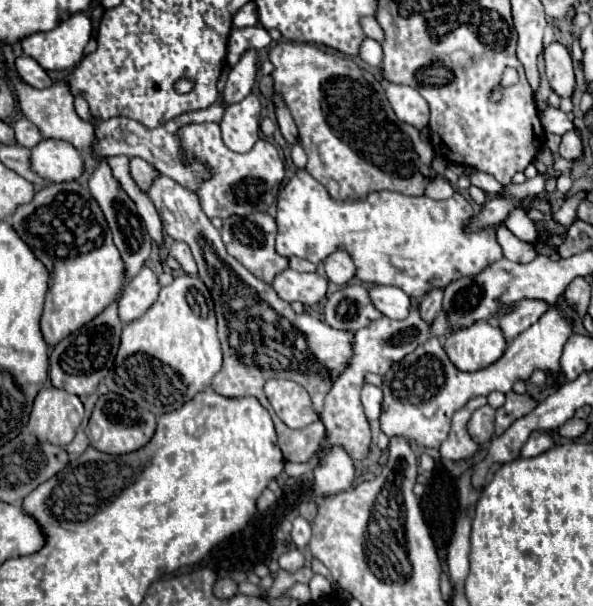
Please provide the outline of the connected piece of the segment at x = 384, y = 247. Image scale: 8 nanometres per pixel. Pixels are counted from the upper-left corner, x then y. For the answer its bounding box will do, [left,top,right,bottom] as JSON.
[276,169,504,299]

